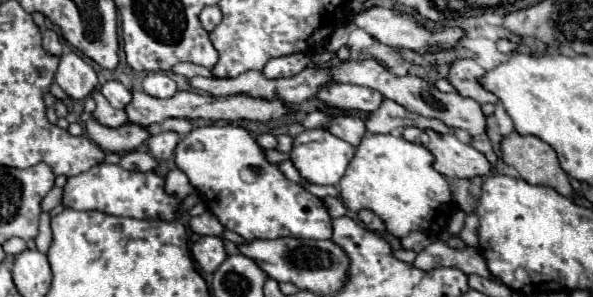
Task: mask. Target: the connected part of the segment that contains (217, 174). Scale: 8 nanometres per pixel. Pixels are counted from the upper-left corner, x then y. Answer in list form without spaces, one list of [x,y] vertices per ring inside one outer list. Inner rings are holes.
[[[212,124],[196,128],[180,140],[174,160],[222,226],[246,240],[282,236],[332,238],[332,218],[324,202],[312,196],[304,186],[288,180],[278,164],[268,162],[256,136],[242,126]]]

